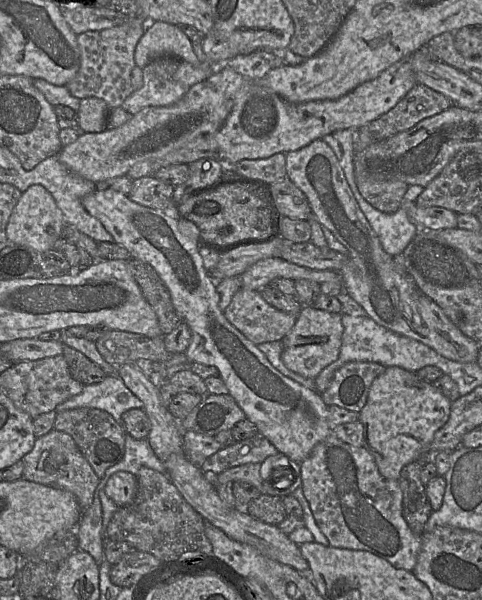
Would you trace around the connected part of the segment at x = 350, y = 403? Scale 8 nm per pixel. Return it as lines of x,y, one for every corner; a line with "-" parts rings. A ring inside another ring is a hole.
349,362
334,374
328,388
321,394
327,406
336,405
351,411
360,412
365,406
372,382
386,367
374,362

